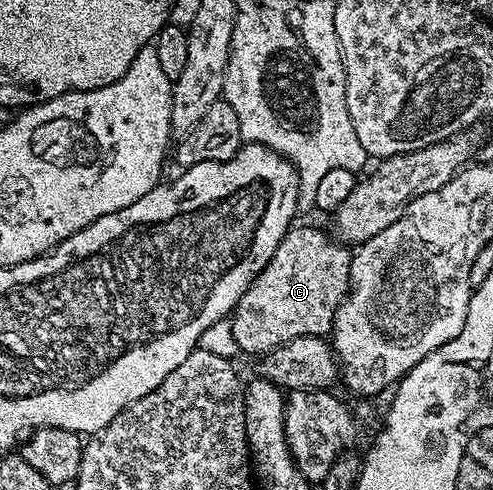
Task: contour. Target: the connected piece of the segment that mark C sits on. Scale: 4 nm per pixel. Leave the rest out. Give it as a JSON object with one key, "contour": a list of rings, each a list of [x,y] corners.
{"contour":[[[294,224],[275,247],[275,255],[243,291],[231,314],[238,350],[264,355],[303,335],[325,337],[332,330],[337,309],[349,294],[350,250],[328,232]]]}

